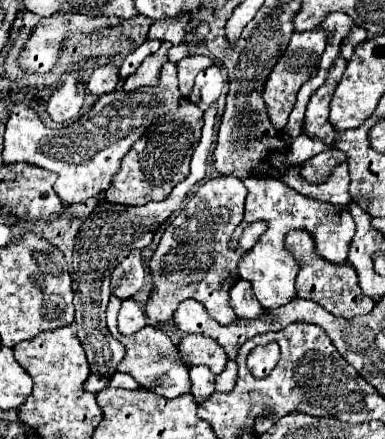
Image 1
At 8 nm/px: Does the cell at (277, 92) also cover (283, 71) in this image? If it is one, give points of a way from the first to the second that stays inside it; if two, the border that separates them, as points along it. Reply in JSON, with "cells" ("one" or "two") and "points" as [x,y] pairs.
{"cells":"one","points":[[278,81]]}

